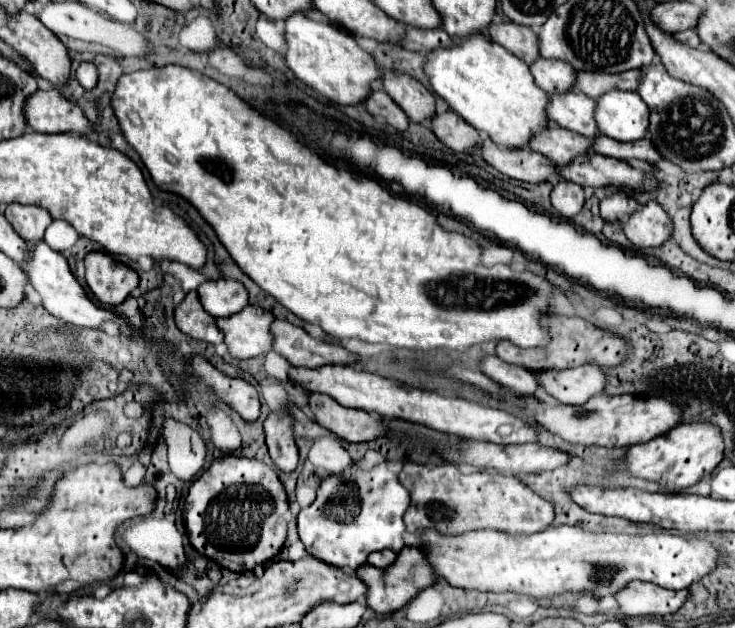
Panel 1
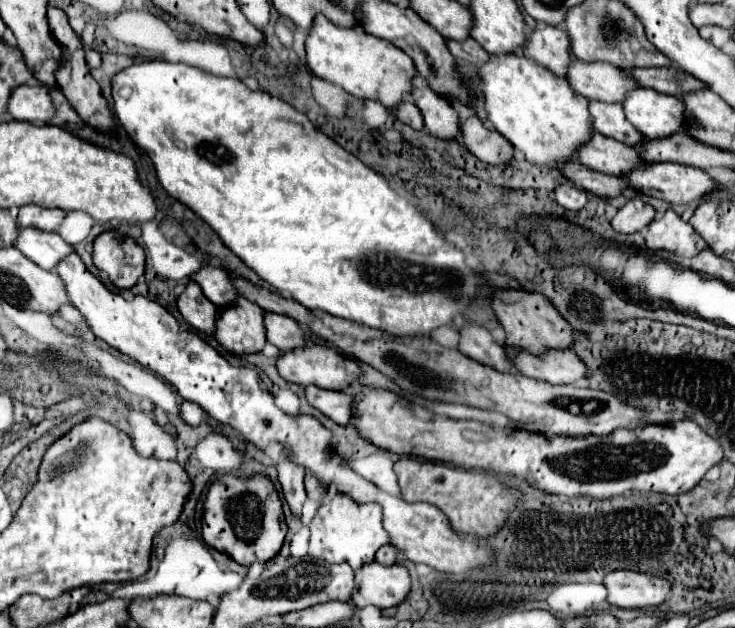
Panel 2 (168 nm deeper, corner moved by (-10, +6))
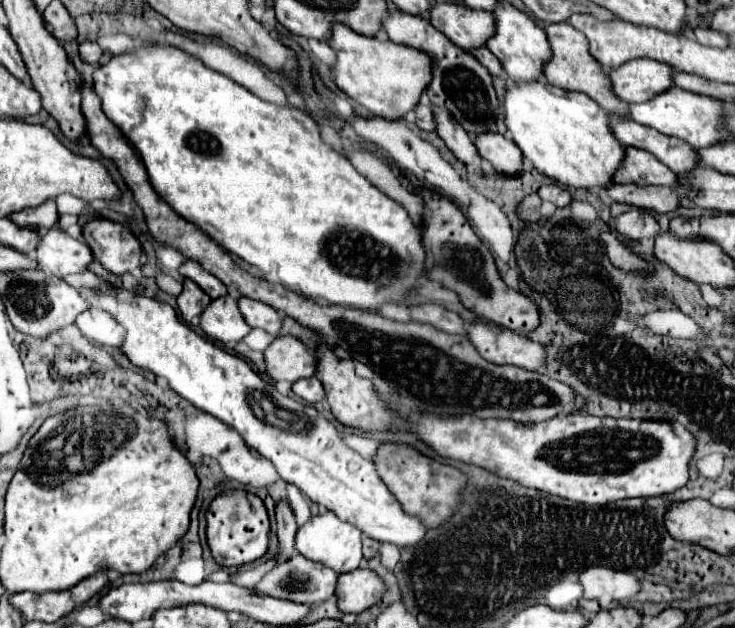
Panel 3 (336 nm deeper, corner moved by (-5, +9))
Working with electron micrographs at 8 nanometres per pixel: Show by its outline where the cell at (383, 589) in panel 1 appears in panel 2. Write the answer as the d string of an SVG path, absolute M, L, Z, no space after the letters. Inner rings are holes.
M372 561L370 565L356 571L356 591L352 591L350 603L356 609L366 605L376 605L388 609L400 605L410 591L408 569L400 565L380 565Z

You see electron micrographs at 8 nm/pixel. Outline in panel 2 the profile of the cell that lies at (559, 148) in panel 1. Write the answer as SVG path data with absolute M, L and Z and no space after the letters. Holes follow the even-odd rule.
M594 133L592 139L584 147L580 147L576 157L582 165L614 177L626 175L628 171L634 171L636 167L646 165L644 159L636 155L636 147L604 137L600 133Z

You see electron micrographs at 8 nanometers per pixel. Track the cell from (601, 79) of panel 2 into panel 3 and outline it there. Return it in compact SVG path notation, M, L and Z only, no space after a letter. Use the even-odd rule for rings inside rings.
M635 58L617 68L607 70L611 82L611 92L623 102L643 102L651 96L671 88L671 66L649 60Z

